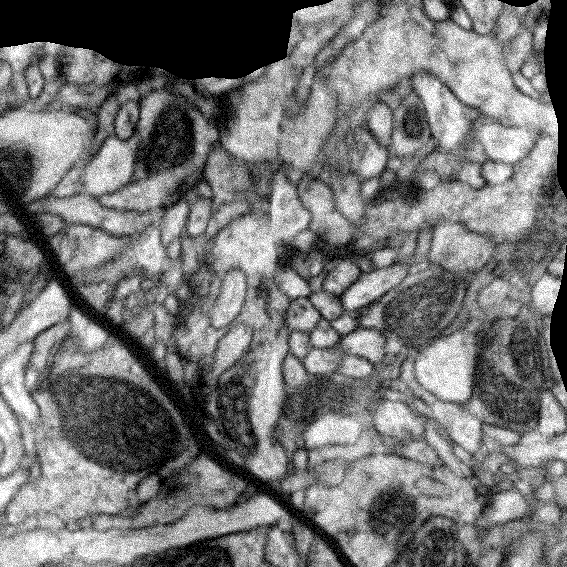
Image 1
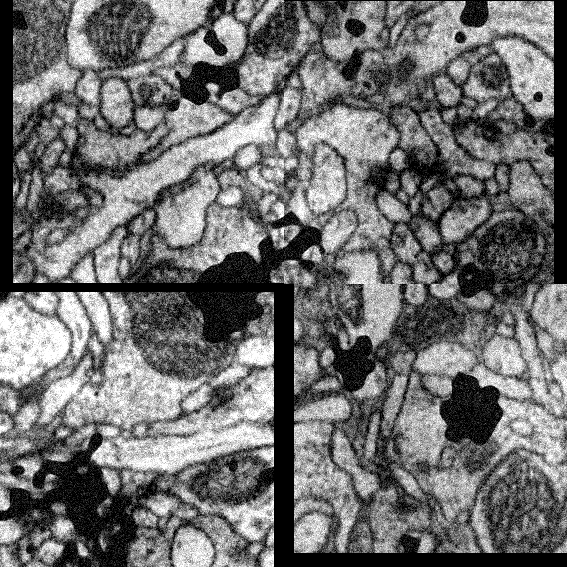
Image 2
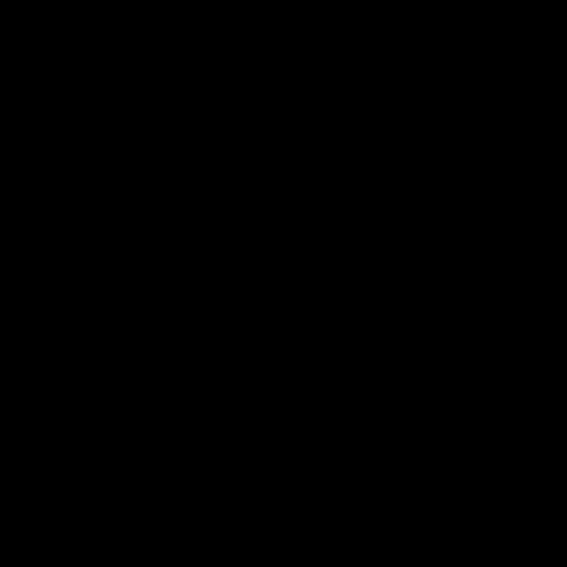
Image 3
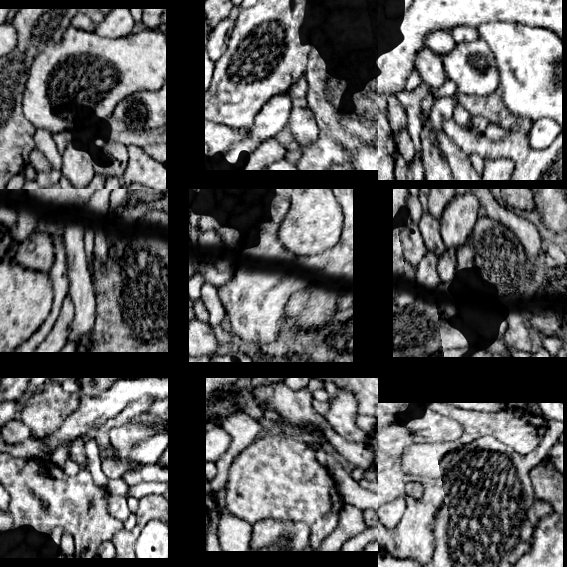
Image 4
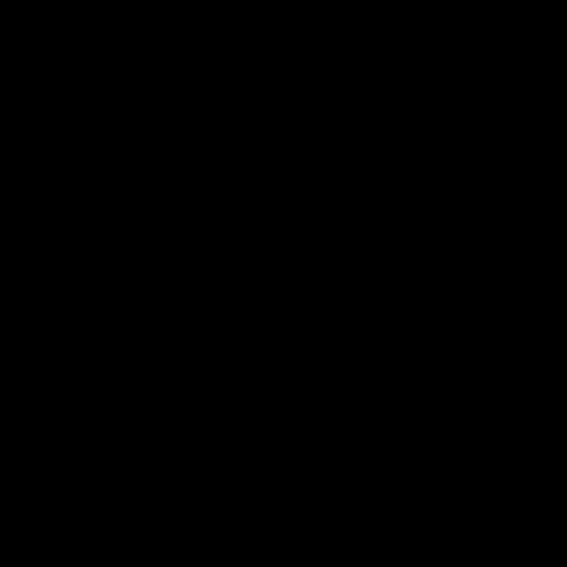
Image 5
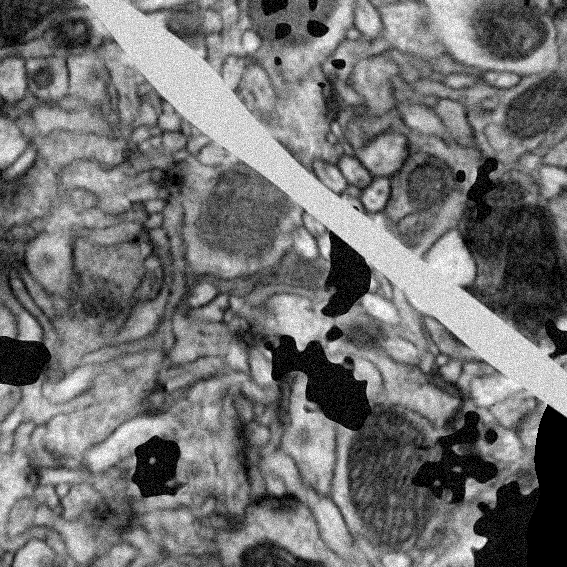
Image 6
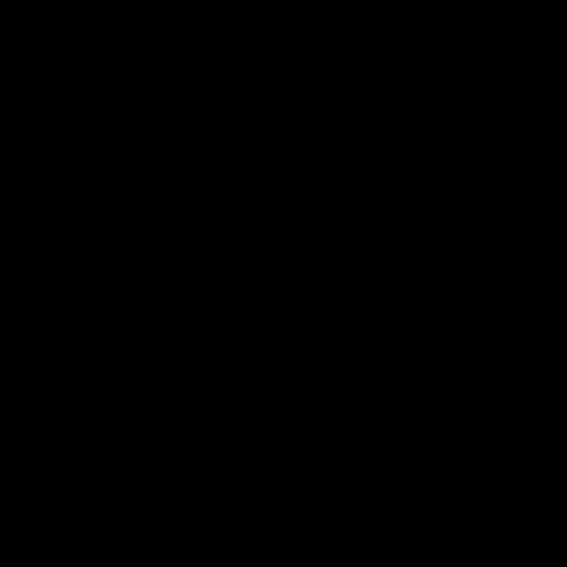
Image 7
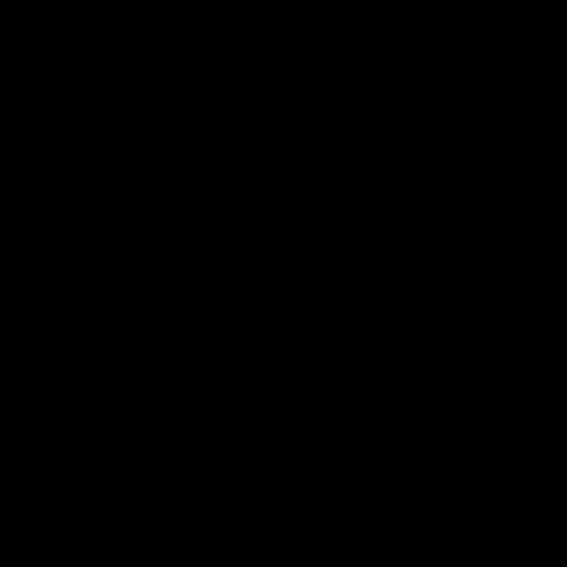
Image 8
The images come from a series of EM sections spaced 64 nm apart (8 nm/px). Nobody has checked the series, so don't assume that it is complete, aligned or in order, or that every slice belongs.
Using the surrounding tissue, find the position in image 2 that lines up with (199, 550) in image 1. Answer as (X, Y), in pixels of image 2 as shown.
(242, 457)

